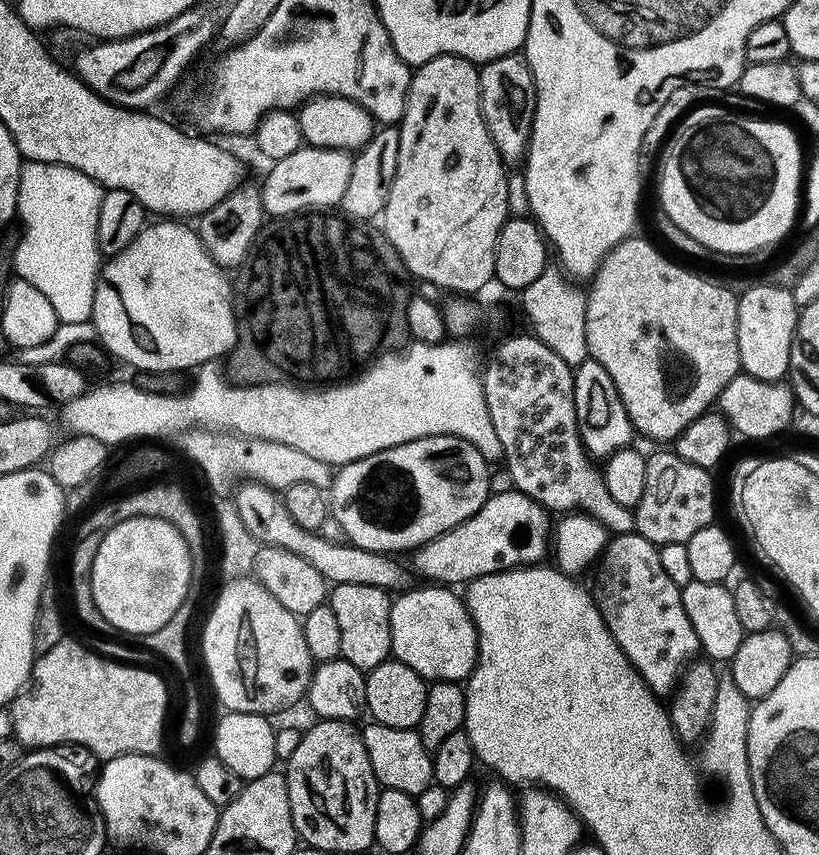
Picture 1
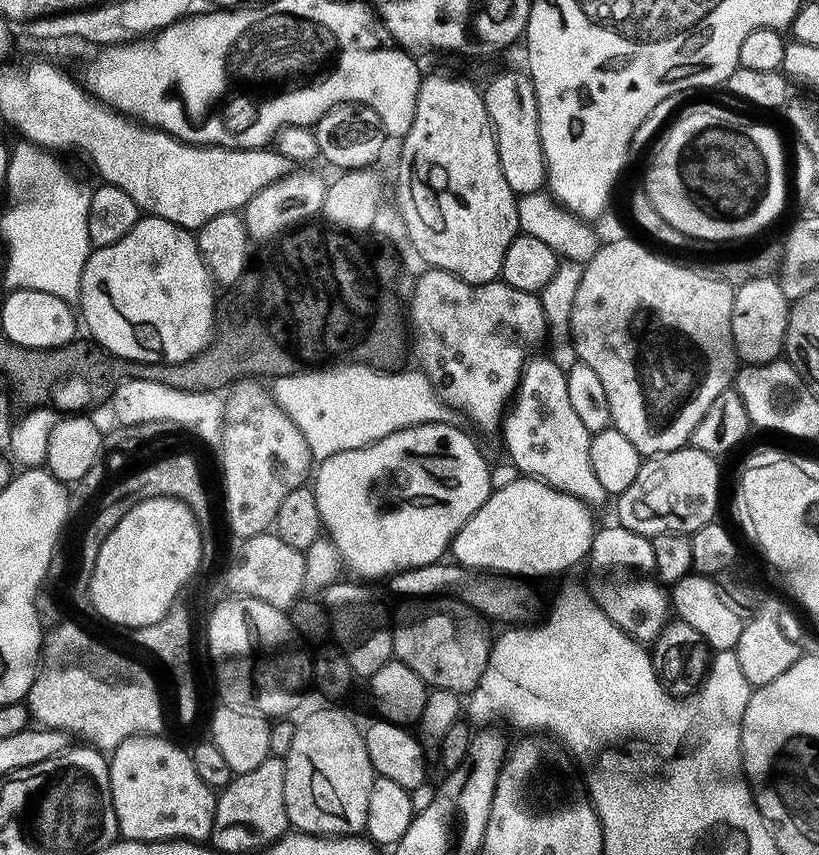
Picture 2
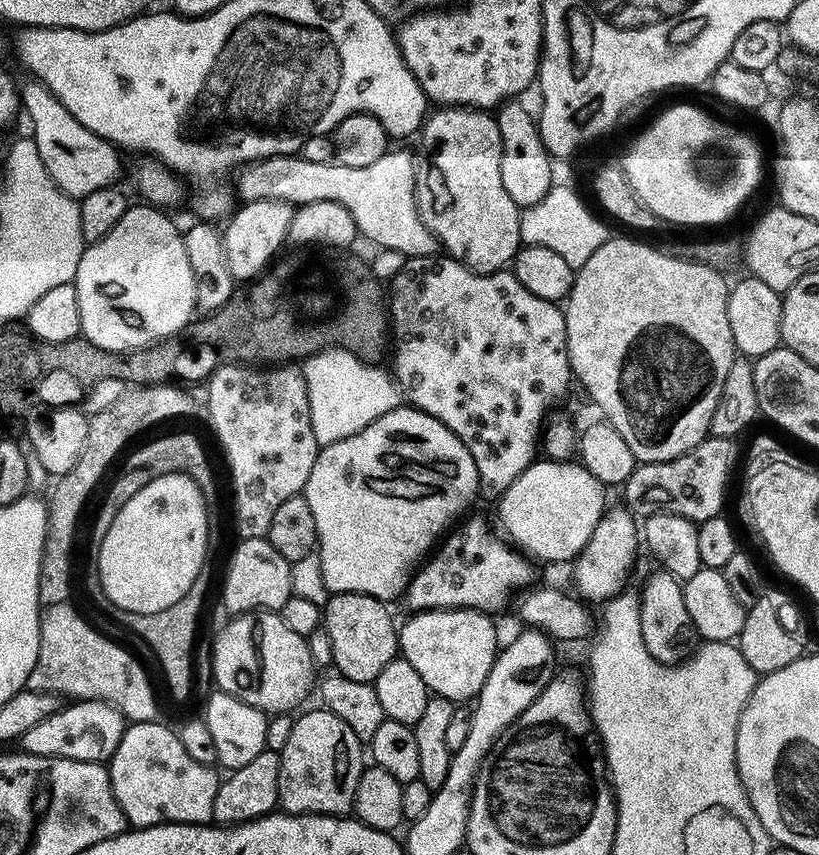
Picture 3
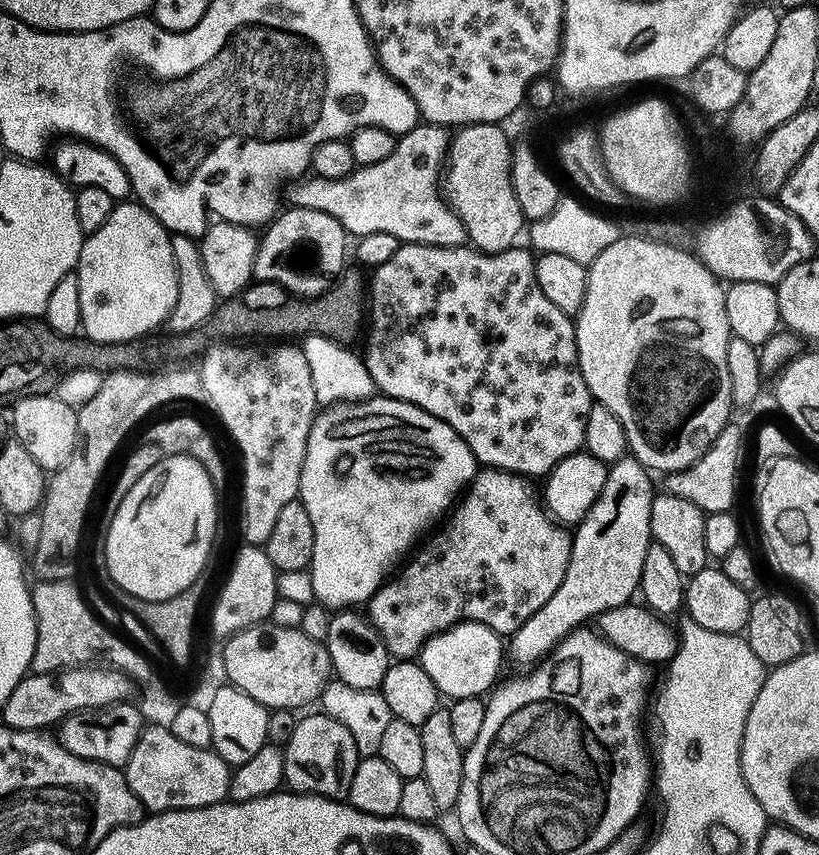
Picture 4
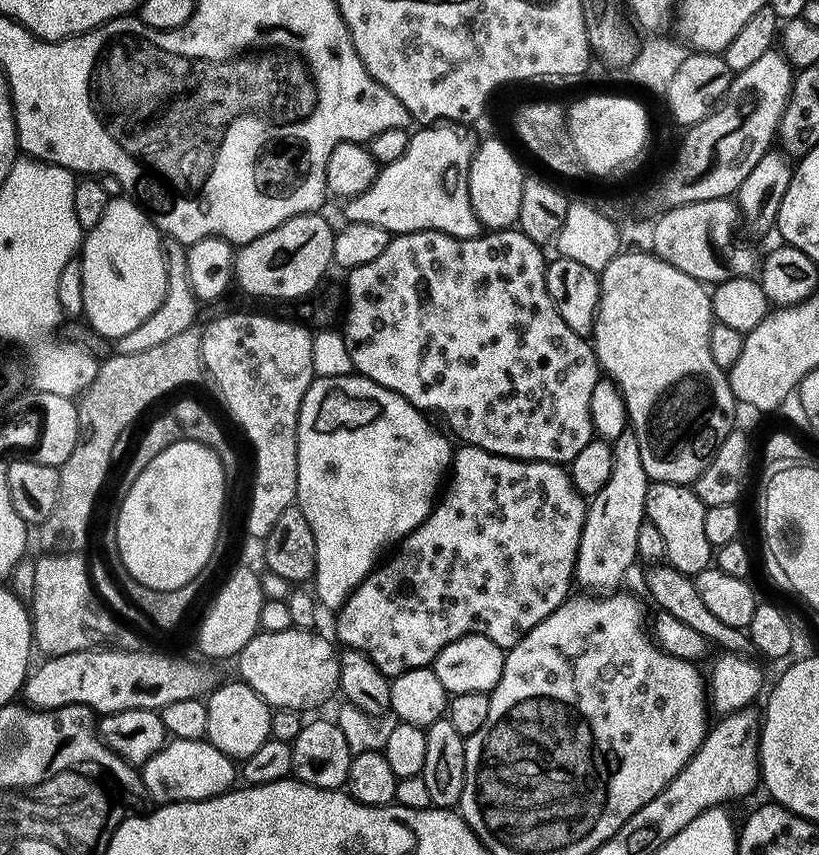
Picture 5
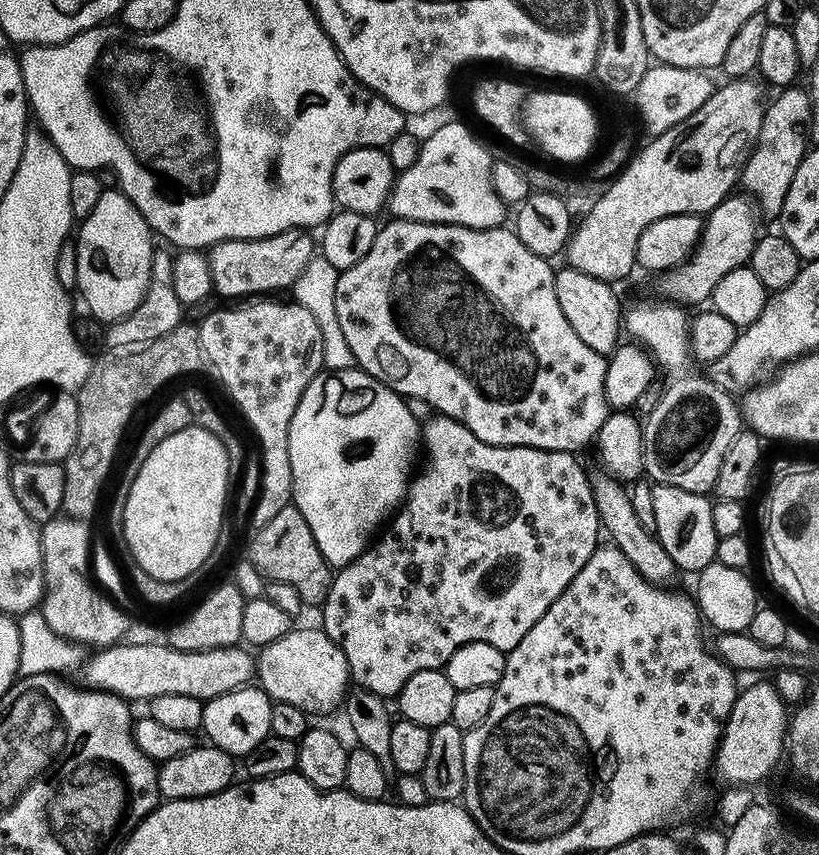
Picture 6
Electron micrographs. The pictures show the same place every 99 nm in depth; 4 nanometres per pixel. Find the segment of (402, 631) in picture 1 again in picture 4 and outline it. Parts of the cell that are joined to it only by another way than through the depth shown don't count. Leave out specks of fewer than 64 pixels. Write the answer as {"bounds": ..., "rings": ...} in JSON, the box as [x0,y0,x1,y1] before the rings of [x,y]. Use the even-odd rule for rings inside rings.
{"bounds":[418,623,506,700],"rings":[[[467,623],[455,624],[453,628],[431,636],[420,649],[418,663],[426,670],[426,674],[430,674],[441,697],[461,700],[471,696],[483,697],[497,683],[495,680],[500,672],[500,659],[504,660],[505,656],[506,644],[497,632],[485,624]]]}

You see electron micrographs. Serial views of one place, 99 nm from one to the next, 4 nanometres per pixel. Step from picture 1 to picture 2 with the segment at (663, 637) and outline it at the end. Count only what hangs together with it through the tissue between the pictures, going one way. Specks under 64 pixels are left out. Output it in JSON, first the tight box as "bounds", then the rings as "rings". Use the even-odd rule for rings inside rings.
{"bounds":[586,522,670,646],"rings":[[[615,522],[609,524],[609,528],[595,529],[586,557],[586,584],[600,609],[628,636],[648,646],[656,641],[670,619],[670,596],[665,585],[656,577],[651,539],[634,534],[634,530],[621,528]]]}

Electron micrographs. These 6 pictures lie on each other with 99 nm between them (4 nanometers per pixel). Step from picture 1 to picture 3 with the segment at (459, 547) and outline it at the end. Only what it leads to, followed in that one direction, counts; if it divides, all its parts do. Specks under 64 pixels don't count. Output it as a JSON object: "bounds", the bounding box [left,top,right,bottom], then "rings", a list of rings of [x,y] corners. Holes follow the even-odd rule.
{"bounds":[496,458,606,564],"rings":[[[540,458],[499,496],[497,504],[500,505],[497,506],[496,512],[500,515],[501,526],[504,527],[503,535],[533,561],[553,560],[556,564],[562,563],[563,560],[572,562],[590,541],[594,528],[604,516],[606,511],[604,492],[606,492],[605,484],[600,482],[594,474],[590,474],[590,470],[586,470],[583,464],[568,460]]]}

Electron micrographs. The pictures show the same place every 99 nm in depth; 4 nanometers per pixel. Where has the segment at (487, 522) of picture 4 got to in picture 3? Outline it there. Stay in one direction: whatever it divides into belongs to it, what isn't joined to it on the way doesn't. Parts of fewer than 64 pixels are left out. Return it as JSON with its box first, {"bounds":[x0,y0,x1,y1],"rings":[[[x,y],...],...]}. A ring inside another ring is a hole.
{"bounds":[402,516,537,614],"rings":[[[471,516],[456,526],[461,528],[453,527],[439,541],[435,551],[413,571],[402,597],[402,604],[409,608],[409,613],[473,608],[475,612],[497,614],[507,606],[508,595],[515,588],[524,590],[537,583],[537,565],[507,539],[496,537],[482,517]]]}

